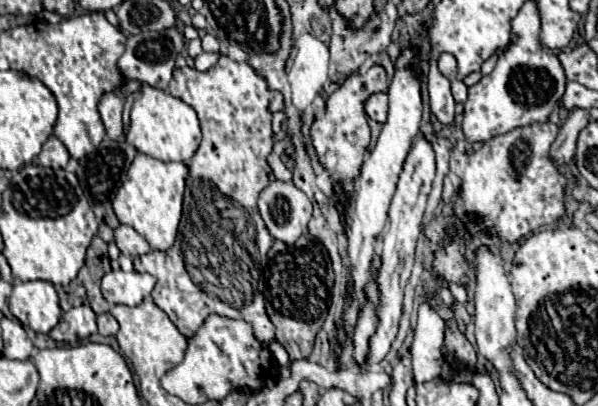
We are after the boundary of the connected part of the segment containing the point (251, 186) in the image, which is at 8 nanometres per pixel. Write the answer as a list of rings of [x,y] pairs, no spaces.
[[[221,53],[219,61],[209,71],[197,71],[193,67],[175,69],[169,93],[197,111],[203,139],[197,153],[191,157],[183,199],[183,219],[175,245],[165,253],[151,251],[139,255],[133,259],[133,265],[137,271],[145,271],[157,279],[151,297],[185,337],[197,331],[197,327],[205,321],[205,315],[219,313],[229,315],[231,319],[249,319],[249,323],[253,323],[257,339],[269,345],[275,339],[275,327],[265,313],[265,301],[261,295],[261,265],[265,265],[265,253],[269,251],[269,239],[273,243],[273,237],[269,235],[263,219],[257,213],[257,197],[269,185],[271,167],[267,163],[267,157],[271,155],[271,149],[275,145],[269,111],[271,89],[249,63],[231,61]]]

